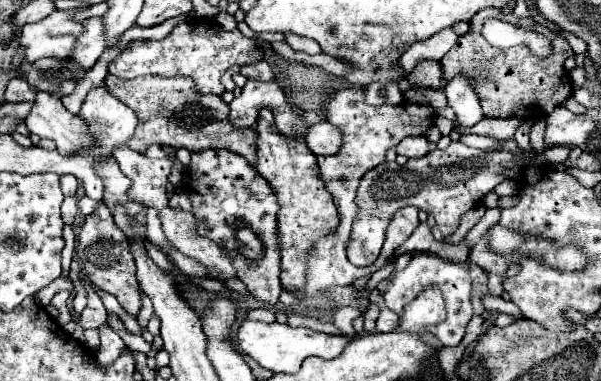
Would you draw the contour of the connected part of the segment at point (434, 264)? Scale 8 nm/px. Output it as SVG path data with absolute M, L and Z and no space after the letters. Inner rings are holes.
M418 253L412 257L412 261L408 263L408 267L404 271L398 271L386 291L384 291L384 301L386 301L386 307L390 311L394 311L396 315L402 315L406 303L410 303L412 299L418 297L418 293L422 293L422 289L430 287L430 285L436 285L440 287L440 291L444 291L444 303L446 308L446 319L434 327L430 327L430 333L434 333L442 345L446 347L456 347L462 337L464 337L464 329L468 325L468 321L472 319L474 311L472 311L472 303L470 303L470 275L468 275L468 265L462 265L462 263L450 263L450 261L444 261L436 255L428 255L428 253Z

